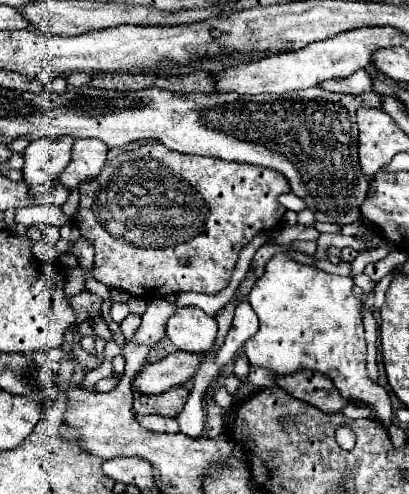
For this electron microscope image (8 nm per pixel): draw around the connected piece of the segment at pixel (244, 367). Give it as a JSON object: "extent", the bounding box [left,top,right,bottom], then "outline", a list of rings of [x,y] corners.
{"extent":[233,355,250,381],"outline":[[[239,355],[237,359],[235,359],[235,365],[233,365],[233,373],[243,381],[243,379],[247,379],[247,376],[250,371],[250,363],[245,355]]]}

